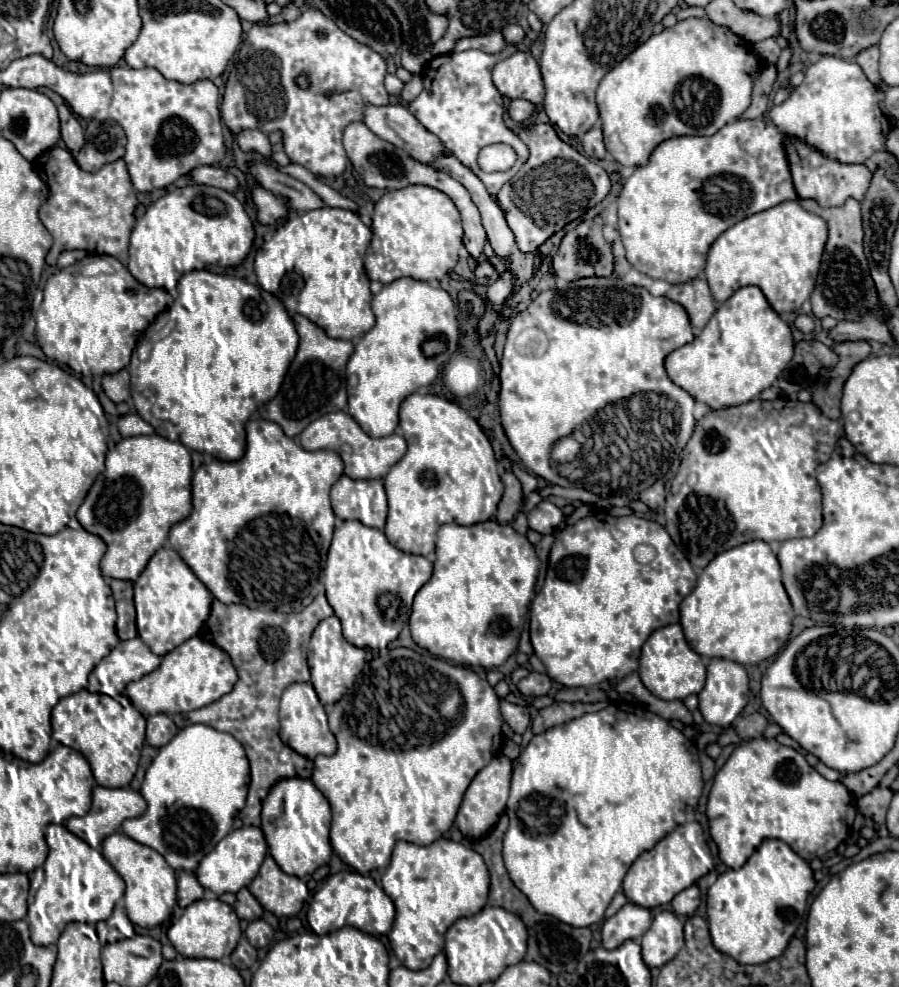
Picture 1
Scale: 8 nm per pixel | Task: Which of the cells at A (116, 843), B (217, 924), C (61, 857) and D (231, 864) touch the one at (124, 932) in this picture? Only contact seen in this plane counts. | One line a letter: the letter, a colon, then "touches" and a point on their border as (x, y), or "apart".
A: touches (127, 914)
B: apart
C: touches (109, 915)
D: apart

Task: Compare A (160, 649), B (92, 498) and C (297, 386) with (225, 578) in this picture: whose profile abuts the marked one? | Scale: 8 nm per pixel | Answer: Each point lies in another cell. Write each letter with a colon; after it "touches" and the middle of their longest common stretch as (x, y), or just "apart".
A: touches (191, 569)
B: touches (190, 508)
C: touches (280, 427)

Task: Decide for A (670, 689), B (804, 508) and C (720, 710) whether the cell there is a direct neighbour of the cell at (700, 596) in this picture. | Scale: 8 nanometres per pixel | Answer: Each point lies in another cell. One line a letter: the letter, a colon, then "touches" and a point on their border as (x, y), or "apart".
A: touches (688, 642)
B: touches (732, 548)
C: touches (729, 660)

